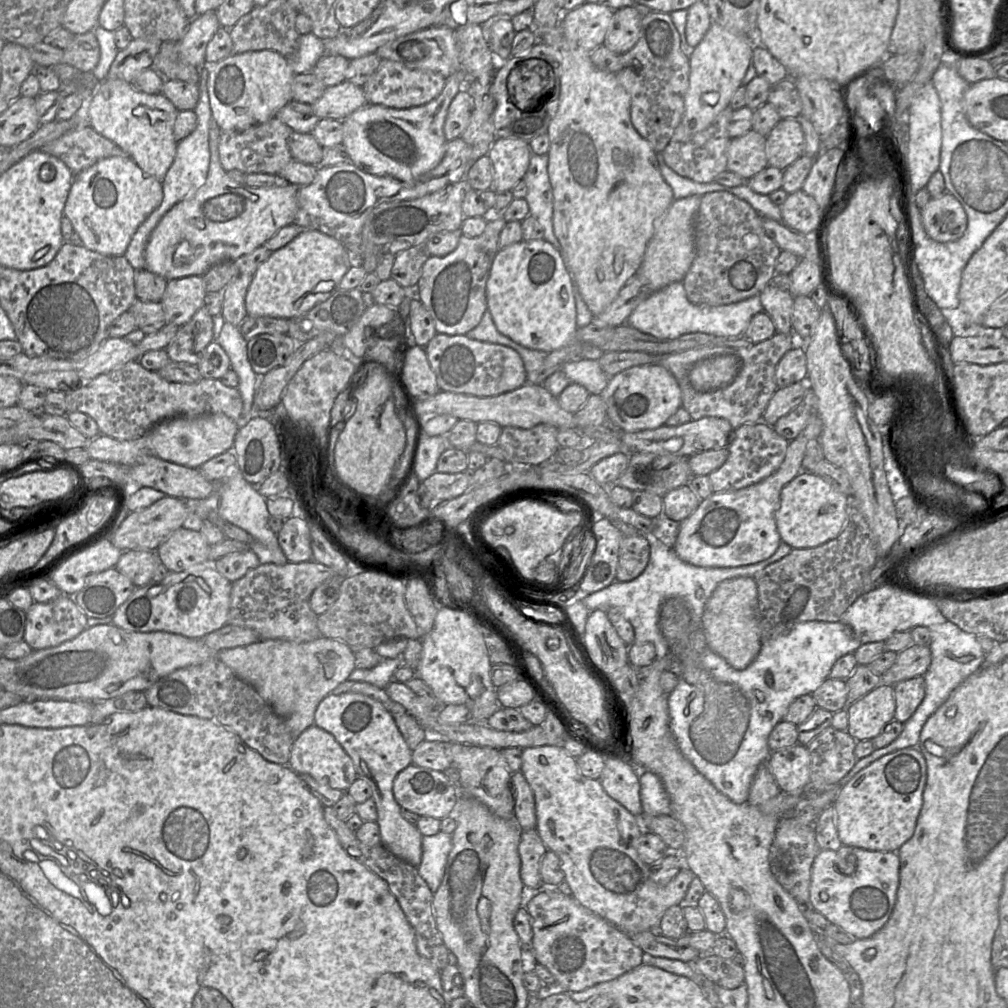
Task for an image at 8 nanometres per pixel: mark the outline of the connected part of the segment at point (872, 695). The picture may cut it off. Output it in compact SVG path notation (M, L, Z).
M880 683L860 699L846 707L847 732L856 740L871 740L894 719L895 697L893 685Z

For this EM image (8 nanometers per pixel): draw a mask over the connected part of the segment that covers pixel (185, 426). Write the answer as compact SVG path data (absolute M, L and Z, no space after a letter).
M224 414L203 415L196 418L175 417L155 425L146 433L146 446L154 456L188 468L202 464L228 450L233 450L238 424Z

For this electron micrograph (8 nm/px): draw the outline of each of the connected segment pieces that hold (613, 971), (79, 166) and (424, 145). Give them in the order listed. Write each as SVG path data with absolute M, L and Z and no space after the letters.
M542 887L542 889L526 898L525 907L531 918L531 927L533 932L532 943L530 947L525 948L530 948L530 951L532 952L532 959L534 960L534 962L543 965L553 974L553 976L556 979L556 986L558 990L582 991L598 983L614 980L619 976L625 974L626 972L629 972L632 969L637 968L638 966L643 964L642 963L643 950L637 945L635 945L626 933L624 933L614 925L610 924L602 917L596 915L595 913L587 909L585 906L581 905L574 897L568 896L562 893L561 891L558 891L556 888Z
M89 125L68 132L43 145L39 150L60 159L73 175L85 171L101 159L128 156Z
M464 70L446 78L442 92L427 104L395 109L367 103L342 120L342 144L350 161L363 172L376 176L390 176L403 182L418 179L434 169L443 159L447 140L444 123L453 98L467 83Z

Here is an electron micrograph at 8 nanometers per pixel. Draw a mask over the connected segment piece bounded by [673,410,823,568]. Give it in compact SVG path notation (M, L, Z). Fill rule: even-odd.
M815 410L805 429L790 441L779 469L763 481L740 489L713 493L702 500L696 511L680 522L673 550L684 562L702 568L734 568L752 565L770 558L780 546L775 513L782 489L803 470L803 459L809 441L819 439L823 422Z

